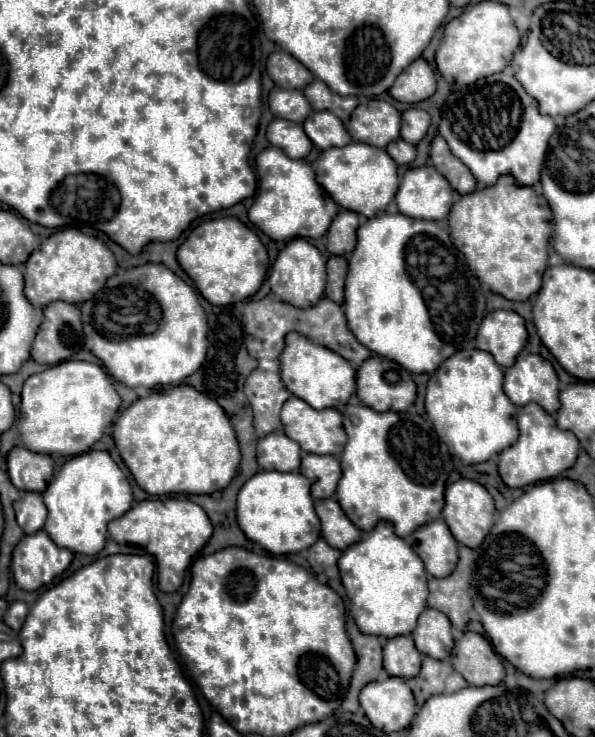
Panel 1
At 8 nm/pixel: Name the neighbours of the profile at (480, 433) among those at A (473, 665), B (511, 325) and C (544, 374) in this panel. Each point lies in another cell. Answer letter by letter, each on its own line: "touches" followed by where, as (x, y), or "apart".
A: apart
B: touches (491, 355)
C: touches (505, 392)

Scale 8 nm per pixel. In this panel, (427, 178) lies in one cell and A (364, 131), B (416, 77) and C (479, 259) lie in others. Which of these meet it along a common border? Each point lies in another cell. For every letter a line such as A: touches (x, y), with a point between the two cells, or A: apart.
A: apart
B: apart
C: touches (450, 209)

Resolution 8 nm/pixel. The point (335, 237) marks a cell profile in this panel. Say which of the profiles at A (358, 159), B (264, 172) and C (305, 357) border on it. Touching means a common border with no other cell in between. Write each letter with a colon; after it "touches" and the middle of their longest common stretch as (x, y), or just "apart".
A: touches (351, 211)
B: touches (331, 222)
C: apart

